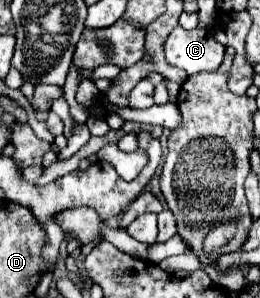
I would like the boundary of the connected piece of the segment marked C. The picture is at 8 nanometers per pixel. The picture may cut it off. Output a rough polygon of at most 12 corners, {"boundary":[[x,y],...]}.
{"boundary":[[171,30],[167,62],[187,74],[215,72],[225,46],[211,30]]}

